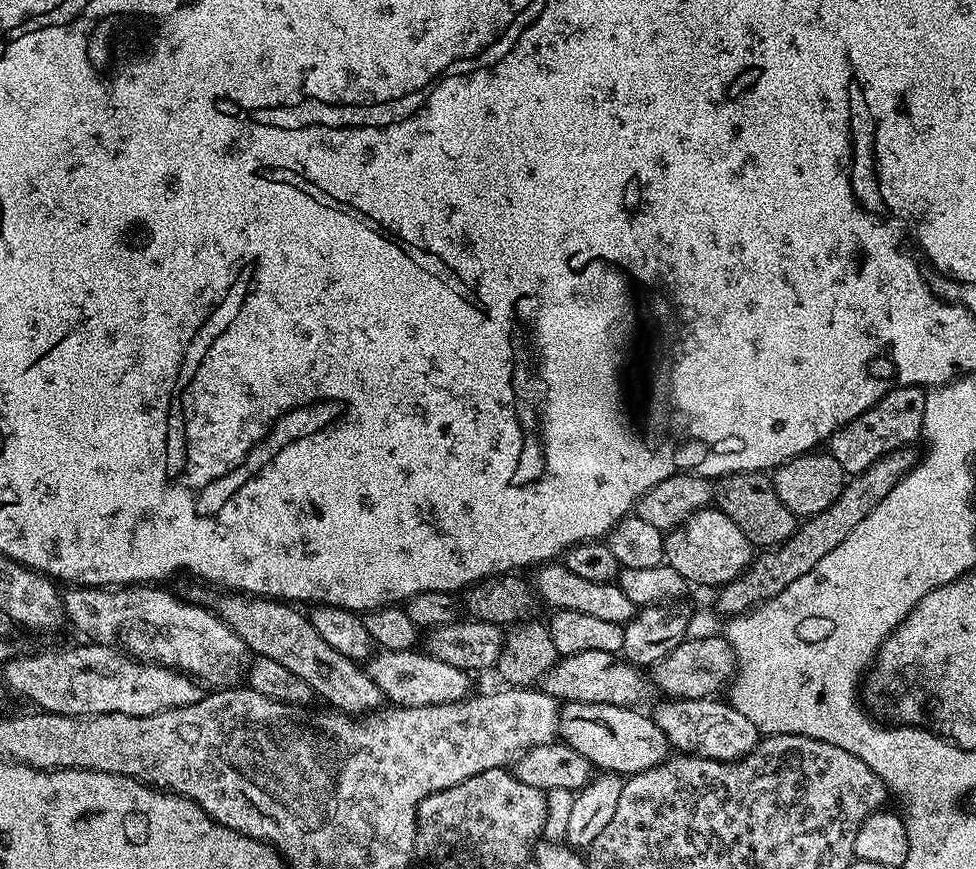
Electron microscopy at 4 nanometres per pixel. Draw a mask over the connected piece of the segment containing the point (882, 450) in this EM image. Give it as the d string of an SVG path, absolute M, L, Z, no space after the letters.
M902 386L890 390L870 410L858 414L854 422L842 426L826 442L826 451L842 466L842 470L854 477L865 472L878 458L890 454L899 448L915 445L921 439L926 414L925 389L914 386Z

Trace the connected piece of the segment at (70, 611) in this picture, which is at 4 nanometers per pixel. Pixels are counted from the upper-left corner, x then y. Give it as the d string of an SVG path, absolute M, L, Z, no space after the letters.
M72 586L67 589L68 593L64 592L62 596L62 607L64 615L69 625L73 624L78 631L81 632L81 637L87 638L94 644L106 644L110 648L119 648L122 652L127 652L129 656L151 662L154 664L162 664L166 668L174 668L177 672L186 672L194 680L200 681L201 685L207 686L212 690L221 688L237 687L245 679L246 669L250 664L250 653L246 642L242 642L242 638L238 638L238 634L234 634L234 630L230 630L230 626L226 626L226 622L222 622L215 611L204 608L199 608L196 604L187 604L184 600L179 600L176 596L171 596L168 592L163 592L163 587L160 586Z

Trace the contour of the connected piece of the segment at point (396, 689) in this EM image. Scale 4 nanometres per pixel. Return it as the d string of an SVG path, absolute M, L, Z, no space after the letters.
M424 650L406 652L377 651L367 661L368 677L378 686L381 697L389 705L405 708L406 706L434 706L435 704L452 704L469 695L469 673L461 668L450 666L438 658L429 656Z

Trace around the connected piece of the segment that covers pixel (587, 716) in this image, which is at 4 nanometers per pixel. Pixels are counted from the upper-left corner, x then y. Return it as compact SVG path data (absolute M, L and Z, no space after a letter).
M565 703L560 708L560 727L558 729L558 736L561 741L565 744L569 744L574 750L578 750L578 754L582 754L582 758L586 758L592 764L593 769L599 770L604 774L619 774L621 777L627 778L636 772L645 772L650 770L654 766L658 766L663 760L669 759L670 756L670 745L667 740L666 734L662 732L655 724L653 717L646 714L643 716L643 711L637 710L636 708L627 708L626 706L614 706L613 704L569 704Z

